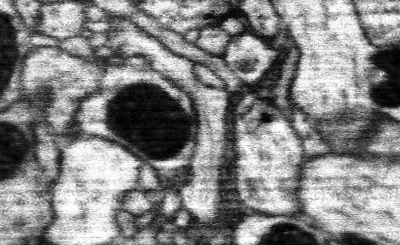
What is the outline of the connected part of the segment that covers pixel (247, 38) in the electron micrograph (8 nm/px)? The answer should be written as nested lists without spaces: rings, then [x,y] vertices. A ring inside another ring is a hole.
[[[246,29],[242,34],[231,37],[222,58],[240,80],[251,85],[272,68],[278,52],[270,49],[265,39]]]

